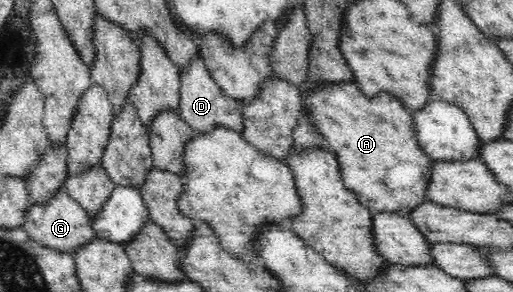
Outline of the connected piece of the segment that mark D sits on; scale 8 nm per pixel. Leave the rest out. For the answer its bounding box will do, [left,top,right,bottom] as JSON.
[178,58,243,134]

